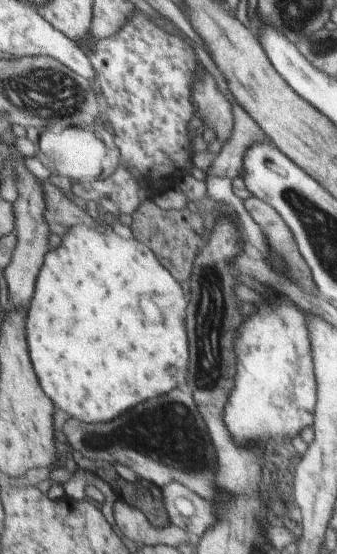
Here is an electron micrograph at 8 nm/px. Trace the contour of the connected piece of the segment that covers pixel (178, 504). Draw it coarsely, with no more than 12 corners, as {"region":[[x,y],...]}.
{"region":[[185,485],[162,490],[172,524],[202,537],[218,523],[214,505]]}

